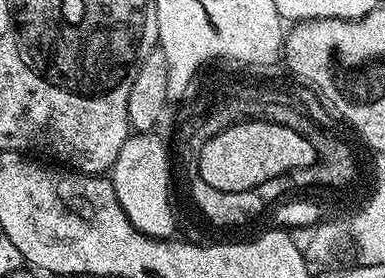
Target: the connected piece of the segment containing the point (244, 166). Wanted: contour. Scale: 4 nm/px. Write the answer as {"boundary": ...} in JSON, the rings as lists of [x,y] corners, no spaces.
{"boundary":[[[245,120],[219,131],[202,147],[196,172],[219,191],[247,191],[267,179],[275,179],[296,169],[307,169],[318,160],[309,139],[281,123]]]}

